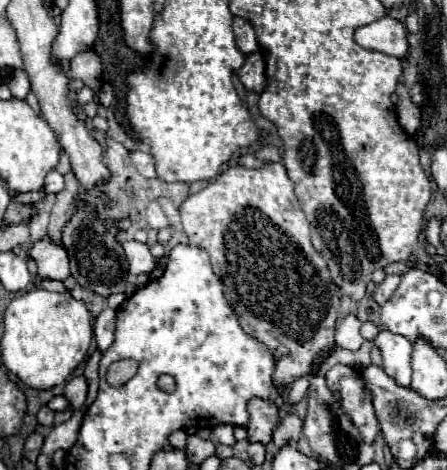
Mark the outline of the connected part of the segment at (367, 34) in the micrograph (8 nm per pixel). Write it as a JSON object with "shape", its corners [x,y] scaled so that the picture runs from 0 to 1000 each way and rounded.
{"shape":[[[857,34],[857,38],[848,38],[821,55],[799,60],[794,64],[794,89],[821,106],[888,119],[897,128],[915,111],[911,64],[893,43],[884,43],[875,34]]]}

